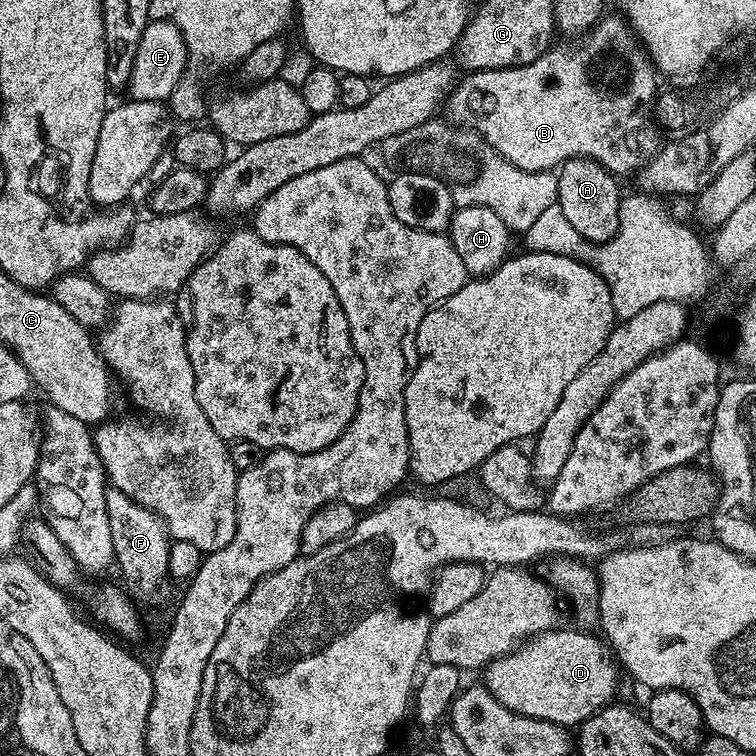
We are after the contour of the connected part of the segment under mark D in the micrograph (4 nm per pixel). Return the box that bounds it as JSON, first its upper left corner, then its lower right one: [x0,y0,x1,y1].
[483,626,621,726]

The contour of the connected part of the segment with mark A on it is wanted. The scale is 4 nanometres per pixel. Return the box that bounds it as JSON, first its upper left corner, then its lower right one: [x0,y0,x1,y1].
[556,158,622,244]

